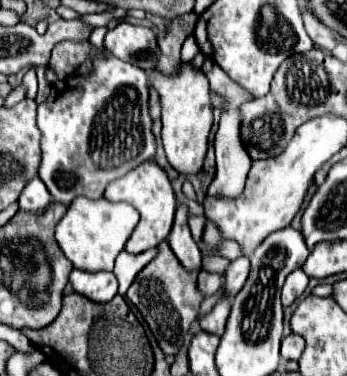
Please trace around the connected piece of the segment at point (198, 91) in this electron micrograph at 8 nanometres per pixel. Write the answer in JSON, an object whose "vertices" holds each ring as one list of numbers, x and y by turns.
{"vertices":[[184,64,178,76,164,76,158,70,152,72,152,86,160,94,162,102,162,144,170,166,180,174,198,174,204,166,208,150,208,134,212,128,212,104,208,102,208,78,202,72]]}

